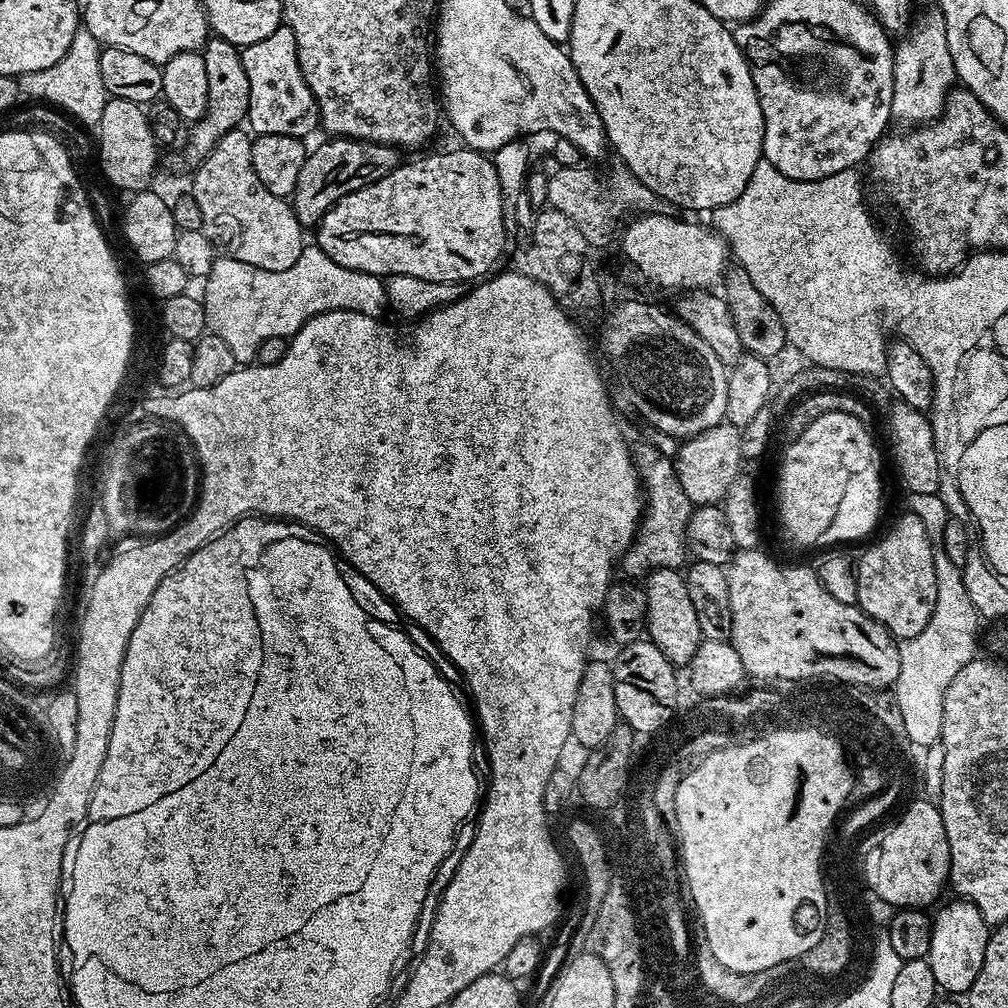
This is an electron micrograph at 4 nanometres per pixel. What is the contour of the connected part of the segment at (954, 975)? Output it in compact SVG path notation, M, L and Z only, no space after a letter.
M953 899L953 904L948 904L940 913L935 913L932 922L932 937L930 938L930 950L927 954L927 962L930 970L934 970L937 989L948 994L967 994L978 970L982 970L982 962L986 958L986 942L990 935L990 925L985 922L978 910L968 900Z

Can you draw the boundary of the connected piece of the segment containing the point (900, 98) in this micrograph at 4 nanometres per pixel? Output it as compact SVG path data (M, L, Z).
M932 6L928 8L924 13L917 15L915 20L911 23L911 26L903 33L902 39L895 47L896 65L894 66L894 98L892 99L892 120L898 122L901 120L901 125L904 126L923 126L931 121L939 120L940 116L944 113L944 104L948 101L948 94L952 91L954 85L957 83L956 71L954 70L954 58L950 58L950 42L946 42L946 22L944 16L940 12L939 7Z

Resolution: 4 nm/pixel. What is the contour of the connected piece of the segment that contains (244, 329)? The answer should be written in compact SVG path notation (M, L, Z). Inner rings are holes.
M305 246L290 270L277 272L218 258L203 284L202 299L211 335L230 346L230 354L240 366L255 361L264 339L291 338L307 320L323 312L350 310L380 318L388 308L388 289L381 277L338 266L334 258L315 246Z

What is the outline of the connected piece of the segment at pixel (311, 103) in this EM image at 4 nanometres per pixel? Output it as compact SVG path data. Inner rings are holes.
M287 26L274 30L274 34L262 38L262 42L243 45L240 57L242 66L246 66L246 78L250 78L246 124L256 136L282 134L304 138L307 132L317 131L320 111L314 94L310 94L310 86L306 86L306 78L302 78L294 34Z

